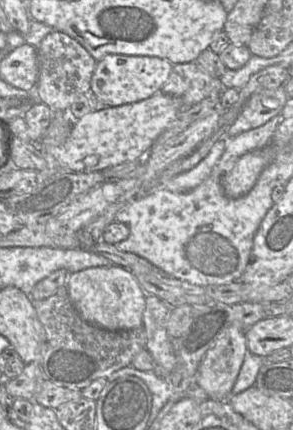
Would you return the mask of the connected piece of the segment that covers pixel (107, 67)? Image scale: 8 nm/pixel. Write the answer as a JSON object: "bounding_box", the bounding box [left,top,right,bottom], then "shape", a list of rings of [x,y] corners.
{"bounding_box":[90,54,173,107],"shape":[[[108,54],[97,61],[90,90],[108,107],[138,102],[161,91],[172,72],[173,64],[155,56]]]}

